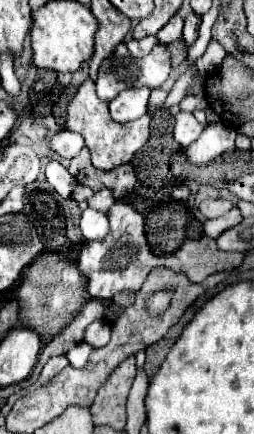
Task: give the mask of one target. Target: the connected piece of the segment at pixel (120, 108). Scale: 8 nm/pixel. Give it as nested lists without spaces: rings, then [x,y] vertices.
[[[146,87],[144,89],[126,89],[124,93],[118,93],[110,101],[112,119],[118,123],[126,123],[126,121],[134,121],[134,119],[142,117],[146,113],[148,97],[150,97],[150,89],[146,89]]]

